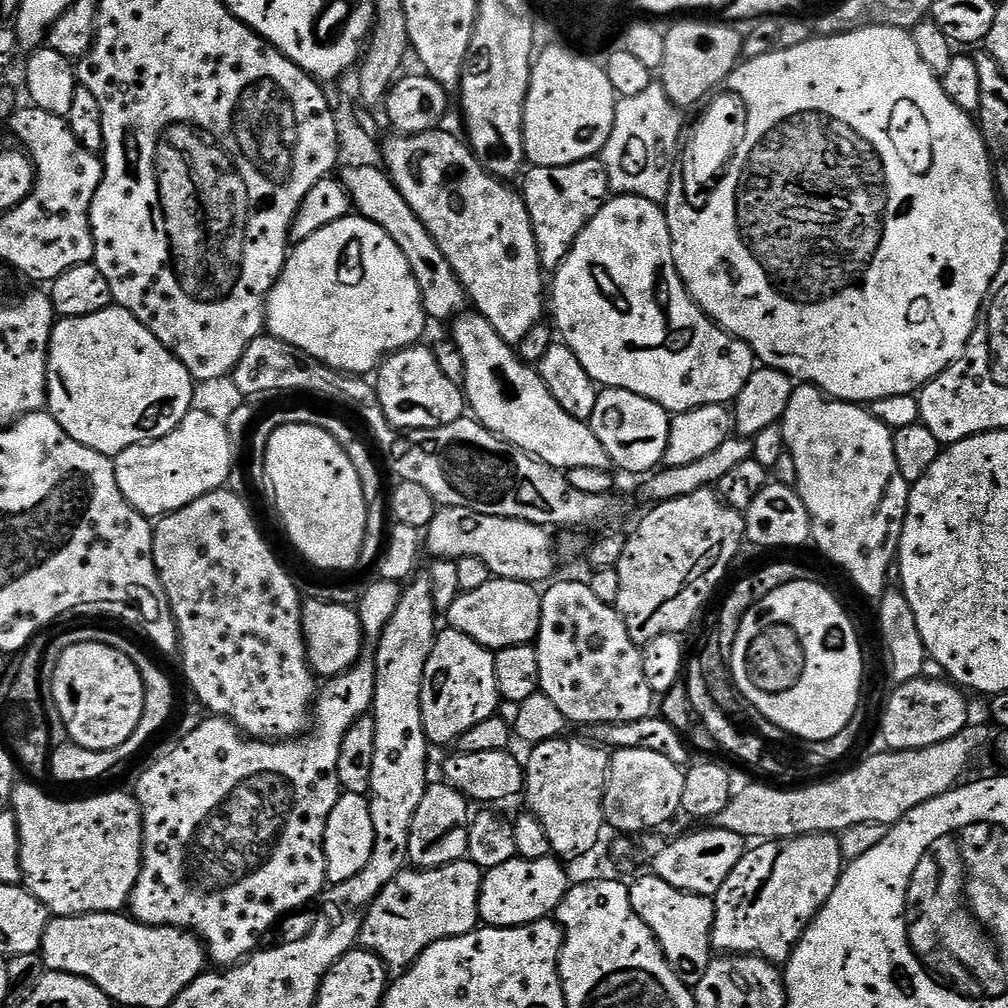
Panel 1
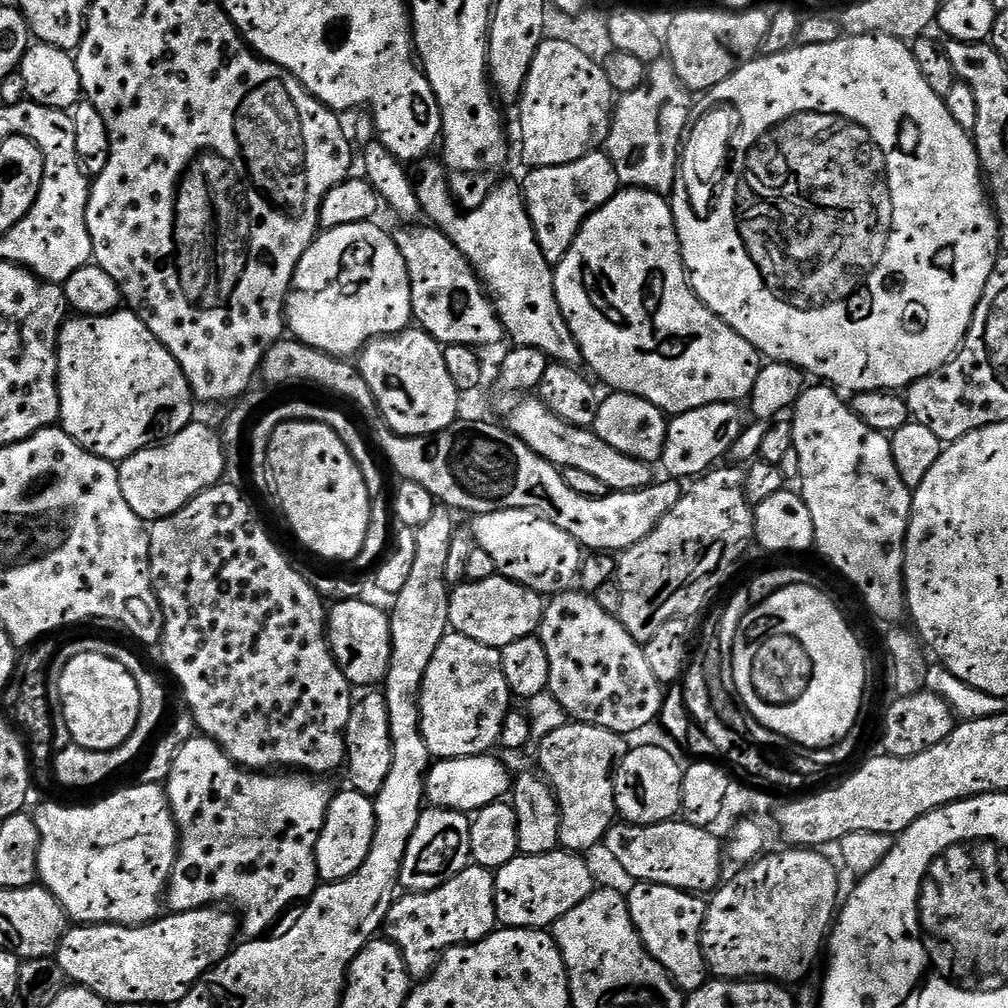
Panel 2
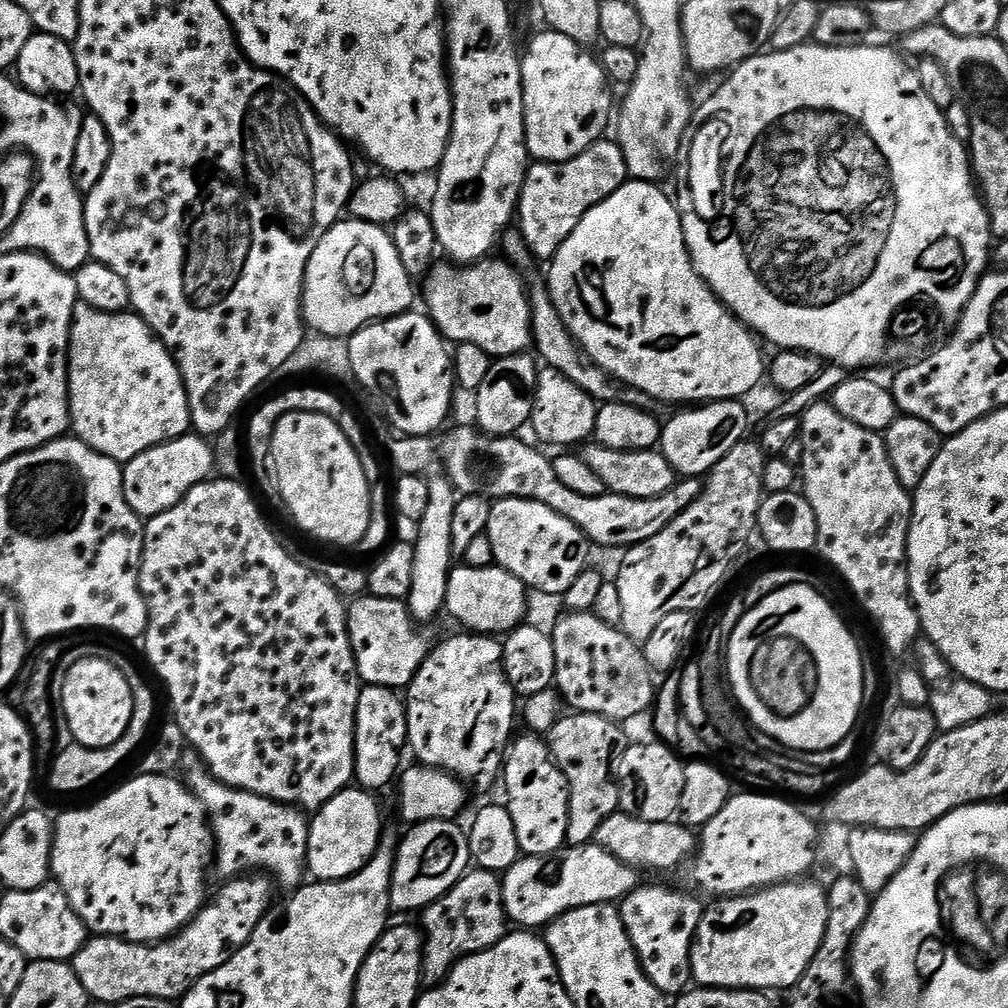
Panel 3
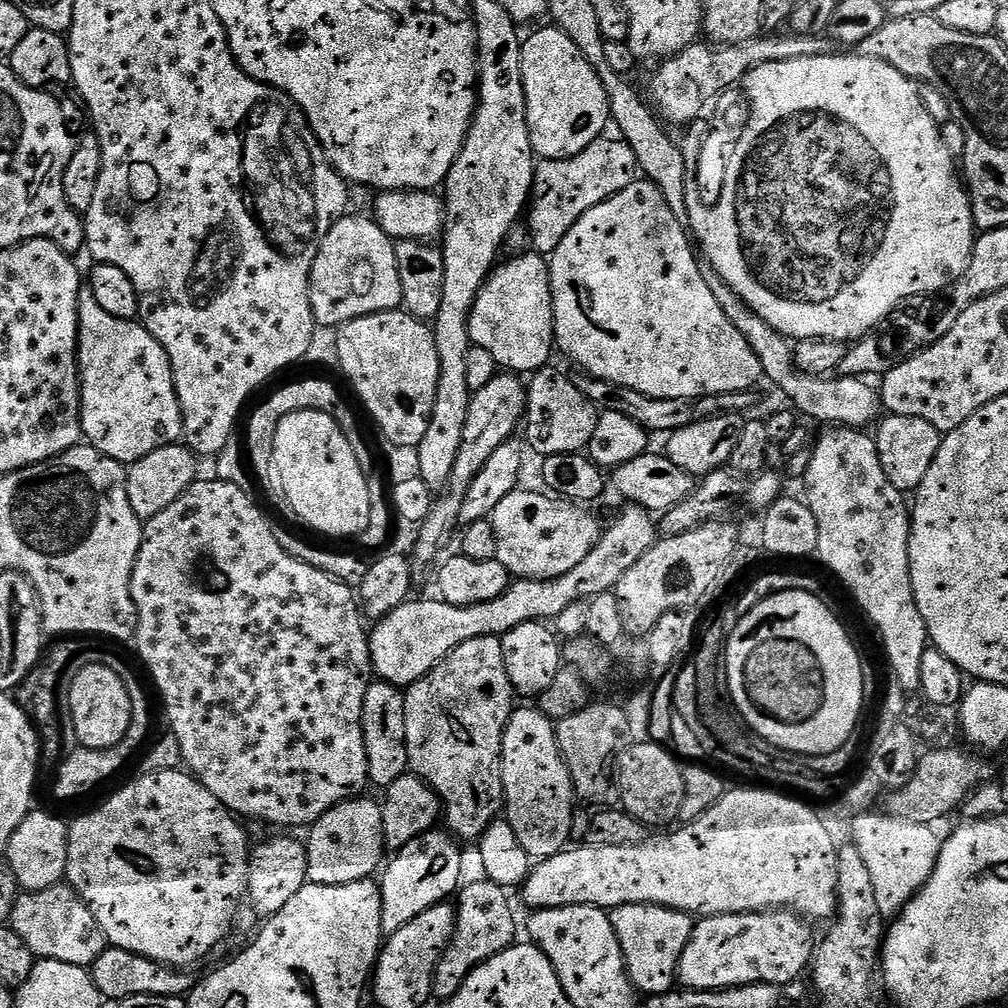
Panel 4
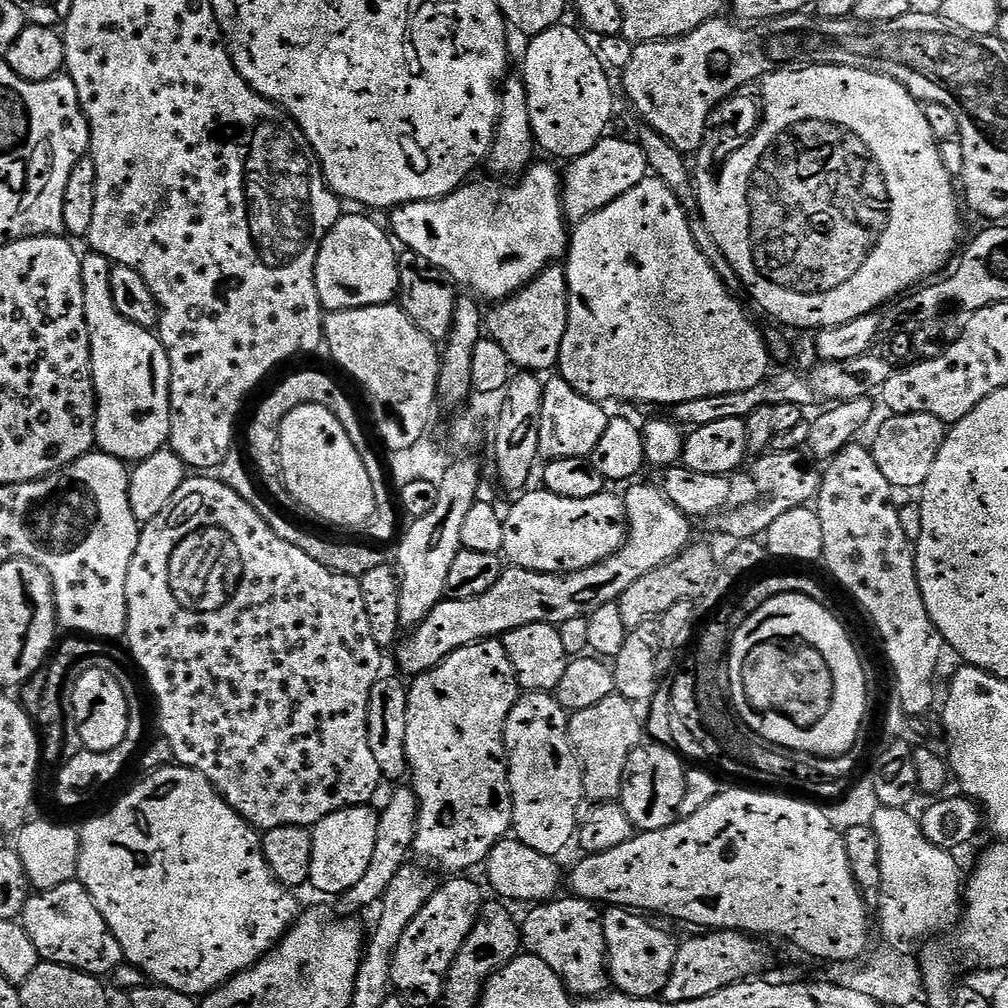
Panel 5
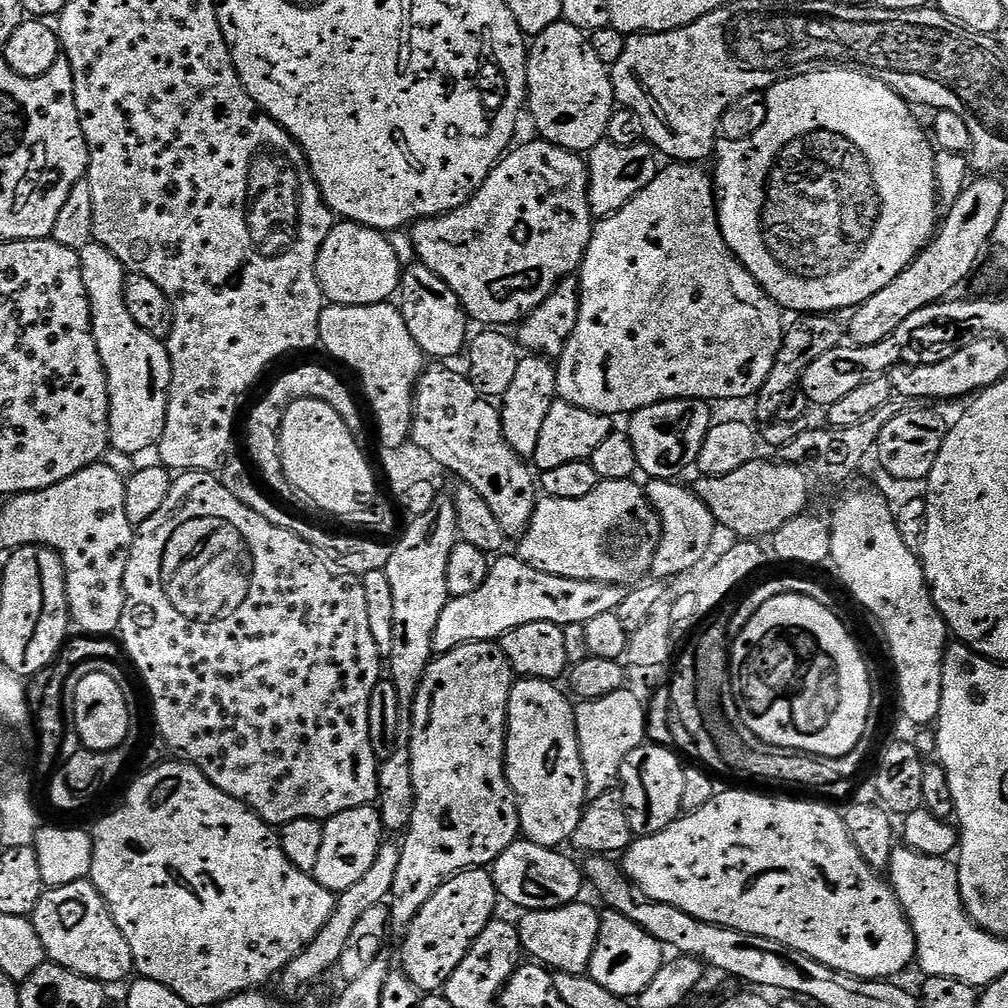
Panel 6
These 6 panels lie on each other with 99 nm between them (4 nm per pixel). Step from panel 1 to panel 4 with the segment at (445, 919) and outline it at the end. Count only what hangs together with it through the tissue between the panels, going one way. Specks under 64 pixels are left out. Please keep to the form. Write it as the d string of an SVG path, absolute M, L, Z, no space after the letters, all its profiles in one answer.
M479 879L473 884L465 883L458 892L460 904L455 905L455 932L452 935L451 944L444 951L444 957L438 962L432 983L432 995L440 1002L458 994L462 982L466 982L468 975L479 964L494 958L494 954L511 948L518 940L516 916L512 913L511 902L508 901L509 893L502 886L495 884L493 880Z

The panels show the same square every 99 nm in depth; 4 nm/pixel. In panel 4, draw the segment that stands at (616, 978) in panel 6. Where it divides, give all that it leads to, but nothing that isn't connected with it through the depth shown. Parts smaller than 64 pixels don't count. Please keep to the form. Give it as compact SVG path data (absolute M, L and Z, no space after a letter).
M627 904L611 909L614 934L622 946L624 964L632 987L637 993L657 996L677 987L682 962L682 950L692 937L694 917L690 912L674 910L657 904Z

